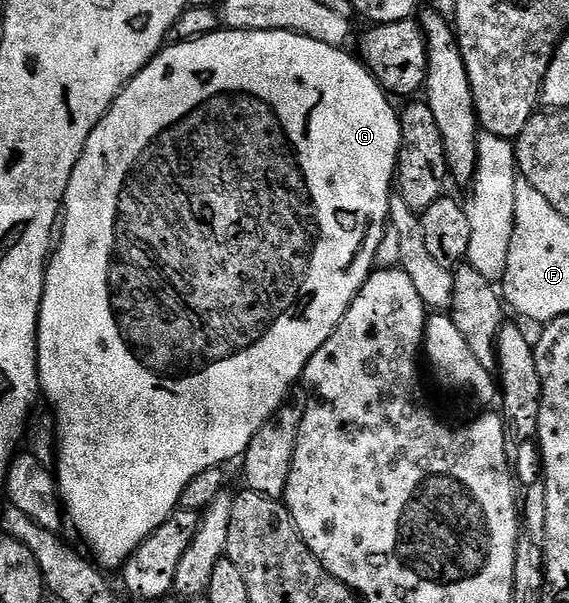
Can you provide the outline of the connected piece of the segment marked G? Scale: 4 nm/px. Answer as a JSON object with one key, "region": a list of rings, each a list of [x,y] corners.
{"region":[[[218,29],[218,30],[215,30],[215,31],[212,31],[212,32],[211,32],[211,33],[210,33],[210,34],[209,34],[209,35],[204,35],[204,36],[203,36],[203,37],[199,37],[199,38],[198,38],[198,39],[192,39],[192,40],[191,40],[191,41],[187,41],[187,42],[186,42],[186,43],[178,43],[178,42],[174,42],[174,43],[173,43],[173,44],[172,44],[172,45],[166,45],[166,46],[164,46],[164,47],[162,47],[162,48],[161,48],[161,51],[160,51],[160,52],[159,52],[159,54],[157,54],[157,56],[156,56],[156,57],[155,57],[155,58],[153,58],[153,60],[152,60],[152,61],[150,61],[150,63],[148,63],[148,65],[146,65],[146,67],[144,67],[144,68],[143,68],[143,70],[142,70],[142,71],[141,71],[141,72],[140,72],[140,73],[139,73],[139,74],[137,74],[137,76],[136,76],[136,77],[134,77],[134,78],[133,78],[133,79],[132,79],[132,81],[131,81],[131,82],[130,82],[130,83],[128,83],[128,84],[127,84],[127,86],[126,86],[126,87],[124,87],[124,88],[123,88],[123,90],[121,90],[121,92],[120,92],[120,93],[119,93],[119,97],[118,97],[118,98],[117,98],[117,100],[116,100],[116,101],[115,101],[115,102],[114,102],[114,103],[113,103],[113,104],[112,104],[112,105],[111,105],[111,109],[110,109],[110,110],[109,110],[109,111],[108,111],[108,113],[107,113],[107,114],[106,114],[106,115],[105,115],[105,116],[104,116],[104,117],[102,117],[102,118],[101,118],[101,120],[100,120],[100,121],[99,121],[99,125],[98,125],[98,126],[97,126],[97,127],[96,127],[96,128],[95,128],[95,130],[93,130],[93,132],[92,132],[92,133],[91,133],[91,137],[87,137],[87,145],[86,145],[86,146],[85,146],[85,148],[84,148],[84,149],[83,149],[83,153],[82,153],[82,154],[81,154],[81,156],[80,156],[80,157],[79,157],[79,161],[78,161],[78,162],[77,162],[77,164],[76,164],[76,165],[75,165],[75,169],[74,169],[74,170],[73,170],[73,172],[72,172],[72,173],[71,173],[71,181],[70,181],[70,182],[69,182],[69,184],[68,184],[68,185],[67,185],[67,193],[66,193],[66,194],[65,194],[65,202],[64,202],[64,204],[63,204],[63,214],[64,214],[64,217],[65,217],[65,224],[64,224],[64,225],[63,225],[63,233],[62,233],[62,234],[61,234],[61,240],[60,240],[60,241],[59,241],[59,242],[57,242],[57,244],[55,244],[55,250],[54,250],[54,251],[53,251],[53,252],[52,252],[52,255],[51,255],[51,258],[50,258],[50,260],[49,260],[49,262],[48,262],[48,264],[47,264],[47,266],[46,266],[46,268],[45,268],[45,292],[44,292],[44,293],[43,293],[43,297],[42,297],[42,298],[41,298],[41,316],[40,316],[40,317],[38,317],[38,319],[37,319],[37,377],[38,377],[38,380],[39,380],[39,387],[40,387],[40,390],[41,390],[41,391],[42,391],[42,392],[43,392],[43,395],[44,395],[44,398],[45,398],[45,395],[46,395],[46,397],[47,397],[47,398],[49,398],[49,403],[50,403],[50,405],[51,405],[51,406],[53,406],[53,408],[51,408],[51,411],[52,411],[52,414],[53,414],[53,415],[54,415],[54,416],[55,416],[55,430],[56,430],[56,432],[57,432],[57,462],[56,462],[56,464],[55,464],[55,478],[56,478],[56,481],[57,481],[57,486],[58,486],[58,488],[59,488],[59,494],[60,494],[60,496],[61,496],[61,501],[62,501],[62,504],[63,504],[63,511],[64,511],[64,514],[65,514],[65,515],[66,515],[66,516],[67,516],[67,519],[68,519],[68,522],[69,522],[69,519],[70,519],[70,521],[71,521],[71,522],[73,522],[73,527],[74,527],[74,529],[75,529],[75,530],[77,530],[77,531],[78,531],[78,533],[79,533],[79,534],[81,534],[81,535],[82,535],[82,537],[83,537],[83,538],[85,538],[85,543],[86,543],[86,545],[87,545],[87,546],[89,546],[89,547],[90,547],[90,549],[91,549],[91,550],[93,550],[93,555],[94,555],[94,556],[93,556],[93,555],[92,555],[92,558],[93,558],[93,559],[94,559],[94,560],[96,560],[96,562],[97,562],[97,563],[98,563],[98,564],[100,564],[100,566],[101,566],[101,567],[102,567],[102,568],[105,568],[105,569],[108,569],[108,568],[107,568],[107,567],[117,567],[117,569],[121,569],[121,568],[124,568],[124,565],[125,565],[125,563],[126,563],[126,561],[127,561],[127,560],[128,560],[128,559],[130,559],[130,557],[132,557],[132,556],[133,556],[133,554],[134,554],[134,553],[135,553],[135,549],[139,549],[139,545],[143,545],[143,541],[147,541],[147,537],[148,537],[148,536],[149,536],[149,535],[150,535],[150,534],[151,534],[151,533],[155,533],[155,529],[159,529],[159,525],[163,525],[163,521],[167,521],[167,520],[168,520],[168,519],[169,519],[169,518],[170,518],[170,517],[171,517],[171,516],[173,516],[173,513],[174,513],[174,511],[176,511],[176,510],[178,510],[178,507],[179,507],[179,504],[180,504],[180,501],[181,501],[181,498],[182,498],[182,497],[183,497],[183,489],[187,489],[187,481],[191,481],[191,477],[195,477],[195,473],[203,473],[203,469],[211,469],[211,468],[212,468],[212,467],[220,467],[220,466],[222,466],[222,465],[229,465],[229,462],[231,462],[231,461],[232,461],[232,459],[237,459],[237,460],[240,460],[240,459],[241,459],[241,458],[242,458],[242,456],[244,456],[244,454],[245,454],[245,451],[246,451],[246,449],[247,449],[247,448],[248,448],[248,447],[249,447],[249,446],[250,446],[250,445],[251,445],[251,437],[255,437],[255,433],[259,433],[259,429],[263,429],[263,425],[264,425],[264,424],[265,424],[265,423],[266,423],[266,422],[267,422],[267,421],[268,421],[268,419],[269,419],[269,418],[271,418],[271,416],[272,416],[272,415],[273,415],[273,414],[274,414],[274,413],[276,413],[276,412],[277,412],[277,410],[278,410],[278,409],[280,409],[280,407],[282,407],[282,405],[283,405],[283,404],[284,404],[284,403],[285,403],[285,402],[286,402],[286,400],[288,400],[288,399],[285,399],[285,398],[287,398],[287,397],[288,397],[288,395],[289,395],[289,390],[291,390],[291,389],[292,389],[292,387],[293,387],[293,382],[295,382],[295,381],[296,381],[296,379],[298,379],[298,380],[300,380],[300,379],[301,379],[301,378],[302,378],[302,376],[304,376],[304,373],[305,373],[305,366],[306,366],[306,365],[308,365],[308,363],[309,363],[309,362],[310,362],[310,361],[311,361],[311,357],[312,357],[312,356],[313,356],[313,354],[315,354],[315,353],[316,353],[316,352],[317,352],[317,350],[319,350],[319,349],[320,349],[320,348],[321,348],[321,346],[322,346],[322,345],[323,345],[323,341],[327,341],[327,337],[331,337],[331,333],[332,333],[332,332],[333,332],[333,331],[334,331],[334,329],[336,329],[336,327],[337,327],[337,326],[338,326],[338,325],[339,325],[339,321],[340,321],[340,320],[341,320],[341,318],[343,318],[343,316],[345,316],[345,314],[346,314],[346,313],[347,313],[347,309],[348,309],[348,308],[349,308],[349,306],[350,306],[350,305],[351,305],[351,301],[352,301],[352,300],[353,300],[353,298],[355,298],[355,296],[356,296],[356,295],[357,295],[357,294],[358,294],[358,293],[359,293],[359,289],[360,289],[360,288],[361,288],[361,287],[362,287],[362,285],[363,285],[363,284],[365,284],[365,282],[367,282],[367,281],[368,281],[368,280],[369,280],[369,277],[370,277],[370,275],[372,275],[372,274],[373,274],[373,272],[374,272],[374,270],[375,270],[375,264],[376,264],[376,261],[377,261],[377,254],[378,254],[378,253],[379,253],[379,241],[383,241],[383,233],[384,233],[384,232],[385,232],[385,229],[386,229],[386,227],[388,227],[388,226],[390,226],[390,221],[389,221],[389,202],[391,202],[391,200],[393,200],[393,197],[394,197],[394,194],[395,194],[395,180],[396,180],[396,177],[397,177],[397,158],[398,158],[398,157],[399,157],[399,153],[400,153],[400,152],[401,152],[401,141],[402,141],[402,138],[403,138],[403,132],[401,132],[401,119],[400,119],[400,117],[399,117],[399,116],[397,116],[397,111],[396,111],[396,109],[395,109],[395,108],[393,108],[393,103],[394,103],[394,100],[393,100],[393,99],[392,99],[392,98],[390,98],[390,96],[389,96],[389,95],[388,95],[388,94],[387,94],[387,92],[385,92],[385,90],[384,90],[384,89],[382,89],[382,88],[381,88],[381,87],[380,87],[380,85],[378,85],[378,84],[377,84],[377,79],[376,79],[376,77],[375,77],[375,76],[374,76],[374,75],[373,75],[373,74],[372,74],[372,73],[370,73],[370,71],[368,71],[368,70],[367,70],[367,68],[366,68],[366,67],[365,67],[365,64],[364,64],[364,63],[362,63],[362,62],[361,62],[361,60],[360,60],[360,58],[357,58],[357,57],[354,57],[354,56],[353,56],[353,59],[352,59],[352,57],[351,57],[351,56],[349,56],[349,55],[348,55],[348,54],[349,54],[349,53],[350,53],[350,52],[349,52],[349,51],[348,51],[348,50],[345,50],[345,49],[342,49],[342,48],[339,48],[339,47],[332,47],[332,46],[331,46],[331,45],[323,45],[323,41],[311,41],[311,37],[303,37],[303,36],[302,36],[302,35],[296,35],[296,34],[295,34],[295,33],[291,33],[291,32],[290,32],[290,31],[231,31],[231,30],[228,30],[228,29]]]}

